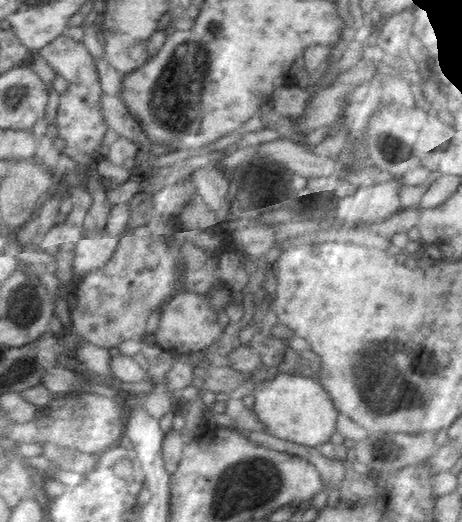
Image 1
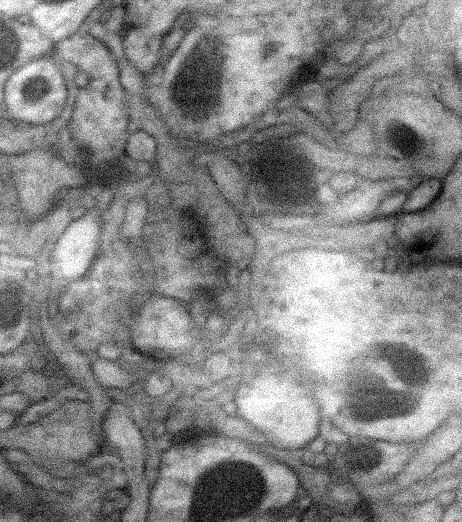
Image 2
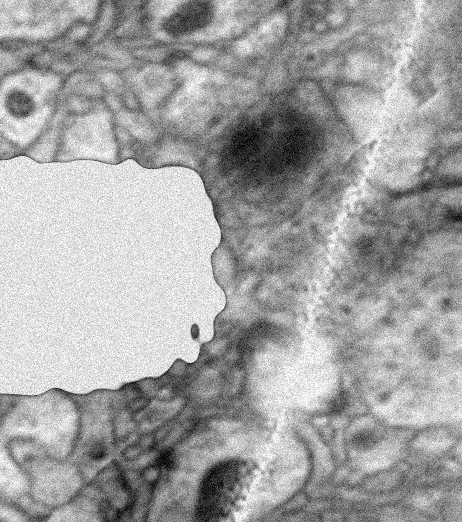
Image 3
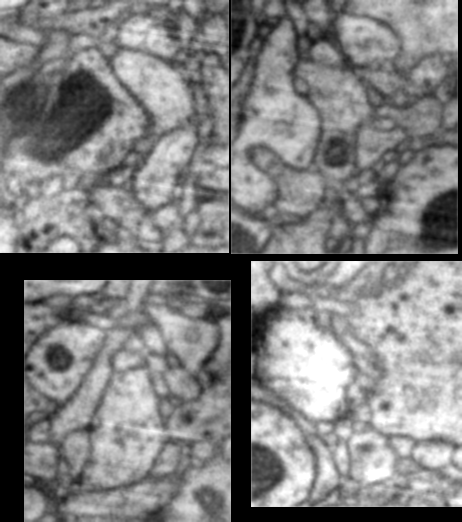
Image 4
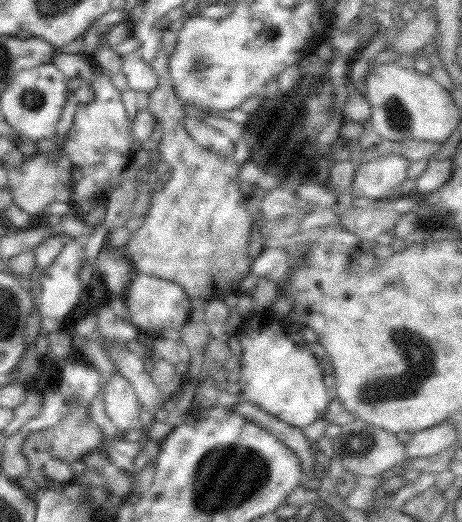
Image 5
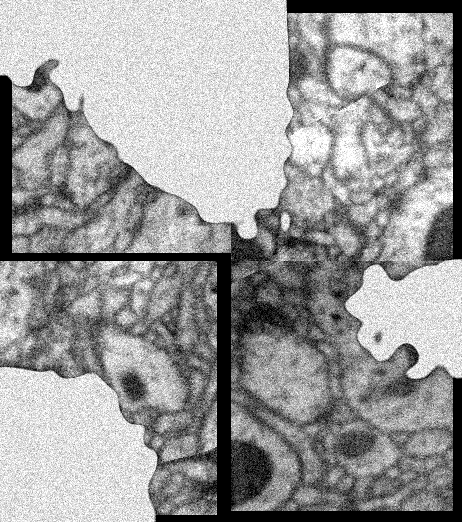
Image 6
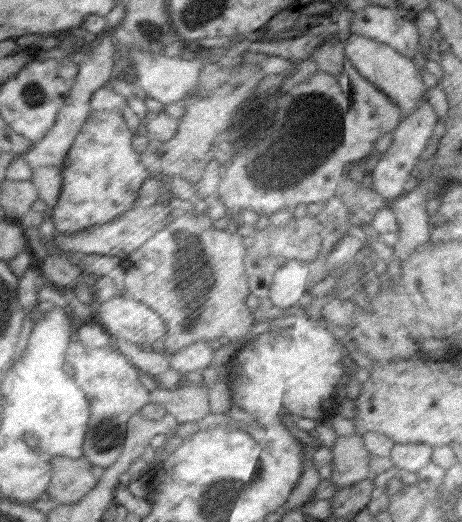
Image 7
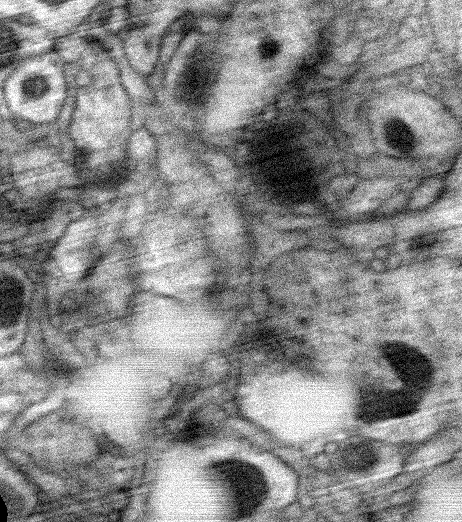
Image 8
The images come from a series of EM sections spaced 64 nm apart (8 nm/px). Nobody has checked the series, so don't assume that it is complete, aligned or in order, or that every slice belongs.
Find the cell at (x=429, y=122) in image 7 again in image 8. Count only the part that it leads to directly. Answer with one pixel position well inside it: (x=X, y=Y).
(x=368, y=195)

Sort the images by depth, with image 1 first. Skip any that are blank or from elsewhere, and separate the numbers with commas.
1, 2, 8, 5, 6, 3, 4, 7

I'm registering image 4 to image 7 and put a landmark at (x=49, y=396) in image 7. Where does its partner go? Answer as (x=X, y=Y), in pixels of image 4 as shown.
(x=279, y=111)

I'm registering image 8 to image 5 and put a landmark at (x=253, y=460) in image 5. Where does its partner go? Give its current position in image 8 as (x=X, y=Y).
(x=250, y=476)

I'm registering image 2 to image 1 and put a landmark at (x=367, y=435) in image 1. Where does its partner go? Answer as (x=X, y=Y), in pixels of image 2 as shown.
(x=347, y=441)

